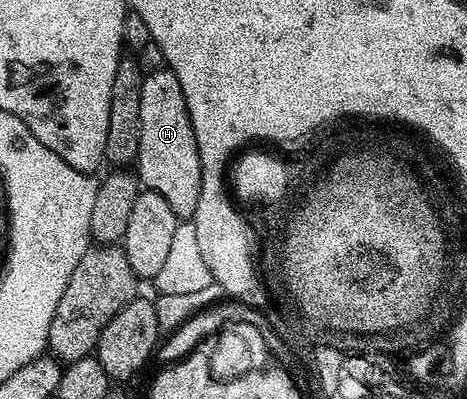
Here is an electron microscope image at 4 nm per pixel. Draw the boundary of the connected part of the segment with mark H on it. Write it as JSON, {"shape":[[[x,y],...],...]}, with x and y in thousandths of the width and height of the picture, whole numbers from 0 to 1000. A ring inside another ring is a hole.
{"shape":[[[358,173],[321,178],[304,203],[304,353],[296,391],[296,446],[315,476],[355,494],[355,514],[373,524],[379,551],[409,551],[424,524],[424,484],[433,454],[433,414],[424,393],[424,353],[390,243],[381,193]]]}

